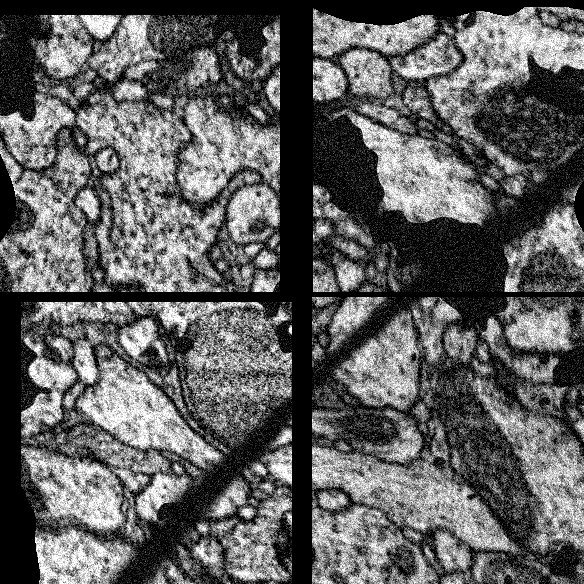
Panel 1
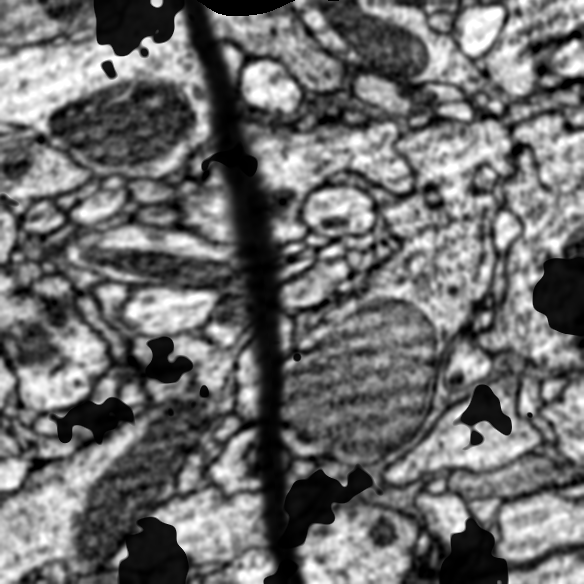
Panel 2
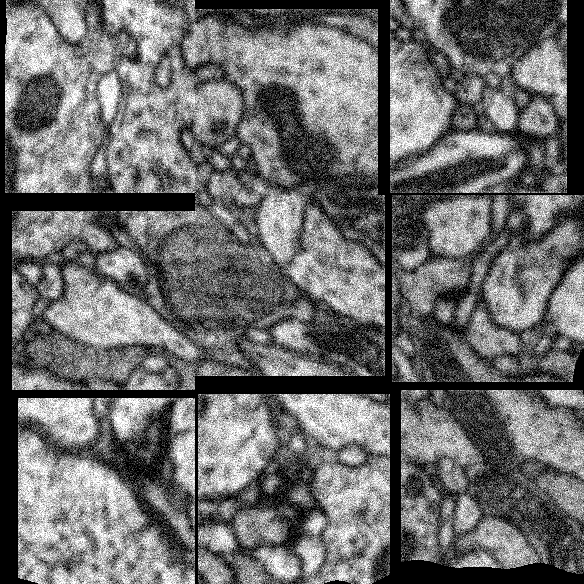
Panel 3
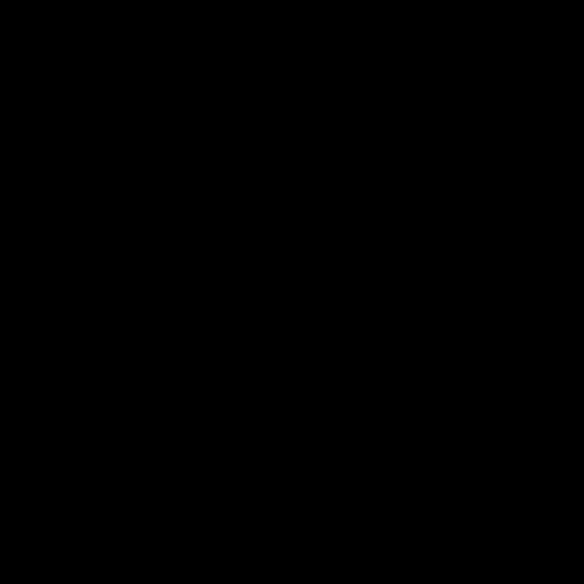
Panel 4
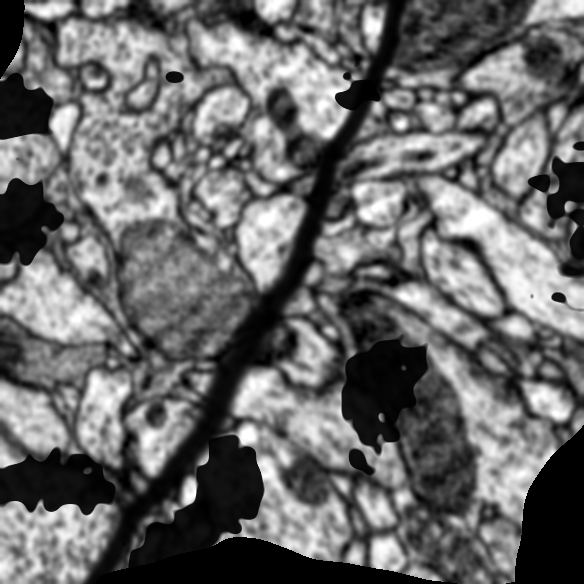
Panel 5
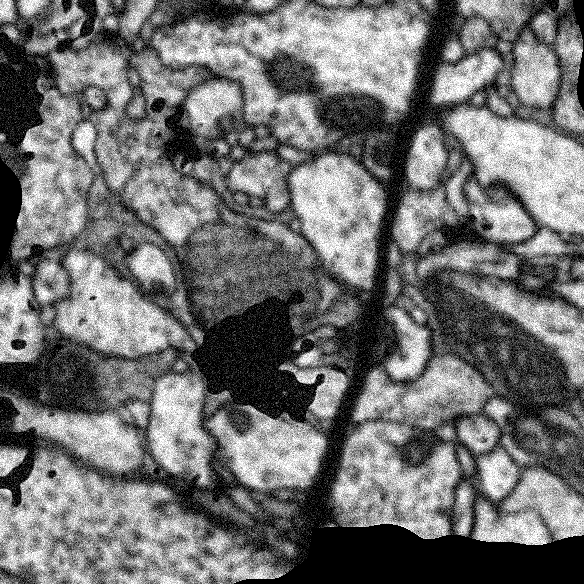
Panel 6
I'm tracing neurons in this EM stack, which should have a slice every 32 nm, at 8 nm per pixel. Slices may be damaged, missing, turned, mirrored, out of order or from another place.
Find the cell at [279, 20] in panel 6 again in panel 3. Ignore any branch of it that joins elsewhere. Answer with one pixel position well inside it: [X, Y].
[317, 109]

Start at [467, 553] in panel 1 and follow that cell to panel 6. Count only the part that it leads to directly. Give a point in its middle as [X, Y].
[478, 433]

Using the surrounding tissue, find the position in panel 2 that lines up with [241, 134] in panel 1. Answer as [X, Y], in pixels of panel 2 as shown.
[337, 140]

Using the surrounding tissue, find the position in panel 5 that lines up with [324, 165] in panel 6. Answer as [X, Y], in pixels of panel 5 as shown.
[277, 200]

